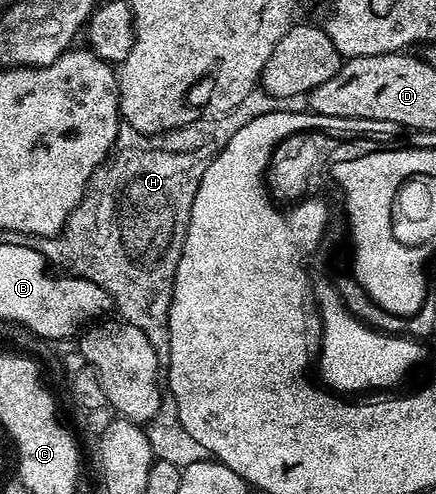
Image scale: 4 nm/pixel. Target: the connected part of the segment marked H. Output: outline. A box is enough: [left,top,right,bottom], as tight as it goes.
[35,89,308,329]

